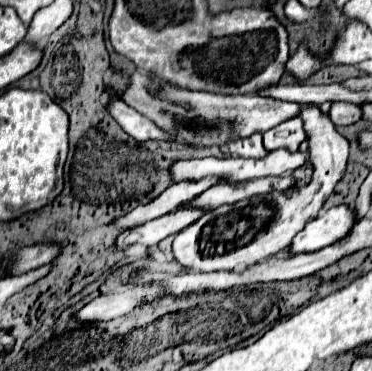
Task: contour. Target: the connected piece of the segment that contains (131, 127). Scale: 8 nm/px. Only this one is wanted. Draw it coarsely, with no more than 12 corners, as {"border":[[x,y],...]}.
{"border":[[121,98],[109,102],[109,114],[139,142],[165,140],[149,118]]}

